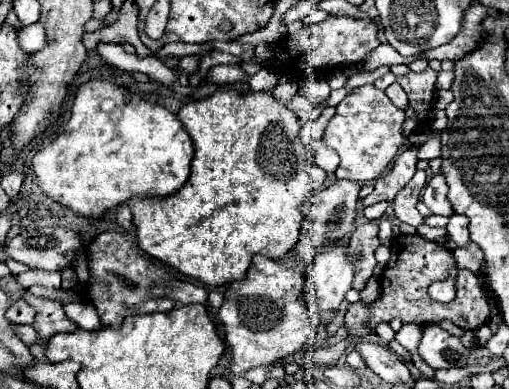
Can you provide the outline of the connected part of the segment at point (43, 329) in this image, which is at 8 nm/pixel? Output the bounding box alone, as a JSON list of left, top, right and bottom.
[23,292,77,340]

